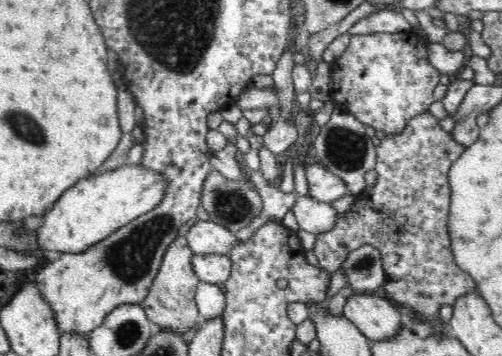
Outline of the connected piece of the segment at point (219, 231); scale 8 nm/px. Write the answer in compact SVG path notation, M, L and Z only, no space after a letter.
M196 220L190 224L187 233L188 244L194 253L218 252L229 254L238 244L238 240L231 230L212 220Z

